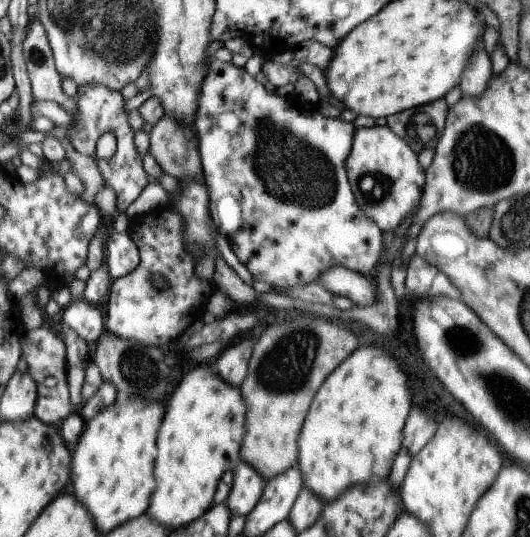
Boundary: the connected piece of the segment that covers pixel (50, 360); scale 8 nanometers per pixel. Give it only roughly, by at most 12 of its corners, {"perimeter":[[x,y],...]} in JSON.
{"perimeter":[[50,327],[26,332],[28,372],[35,415],[58,426],[71,400],[64,337]]}

